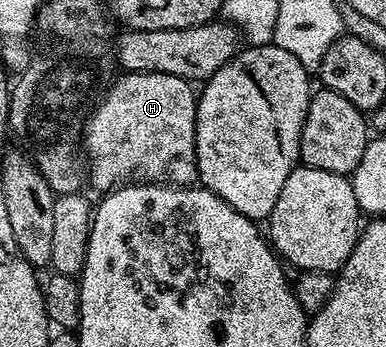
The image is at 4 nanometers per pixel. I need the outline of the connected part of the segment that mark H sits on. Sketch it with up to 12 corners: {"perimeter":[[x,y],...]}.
{"perimeter":[[131,74],[83,126],[87,182],[198,181],[197,94]]}

